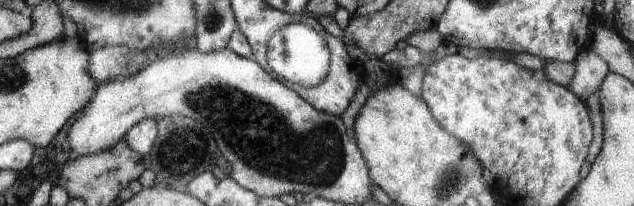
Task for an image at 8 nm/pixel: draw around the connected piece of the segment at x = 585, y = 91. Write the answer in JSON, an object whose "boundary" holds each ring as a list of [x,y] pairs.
{"boundary":[[[593,49],[583,51],[574,62],[576,72],[567,87],[585,102],[591,94],[598,93],[602,81],[611,72],[610,65]]]}

